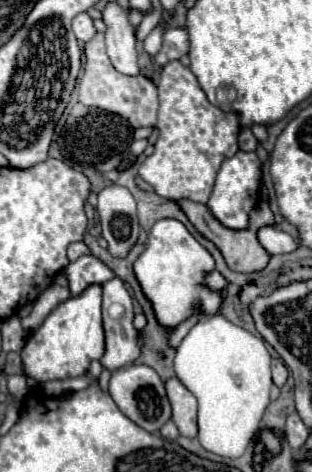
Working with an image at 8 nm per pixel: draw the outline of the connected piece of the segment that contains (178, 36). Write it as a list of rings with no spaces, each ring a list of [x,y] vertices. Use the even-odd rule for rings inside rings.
[[[178,26],[164,34],[162,50],[154,56],[154,62],[158,66],[164,66],[166,62],[178,60],[184,54],[188,54],[188,32],[186,32],[186,26]]]

